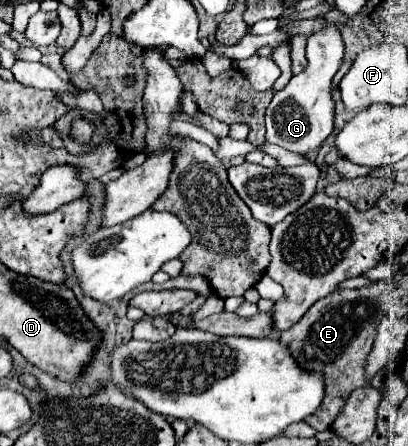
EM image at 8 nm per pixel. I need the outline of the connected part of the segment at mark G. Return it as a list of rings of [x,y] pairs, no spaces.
[[[324,25],[318,33],[308,37],[306,45],[306,69],[294,75],[290,83],[276,91],[266,109],[266,141],[290,149],[300,155],[318,151],[328,135],[334,131],[334,99],[332,77],[336,75],[344,57],[344,41],[336,25]]]

